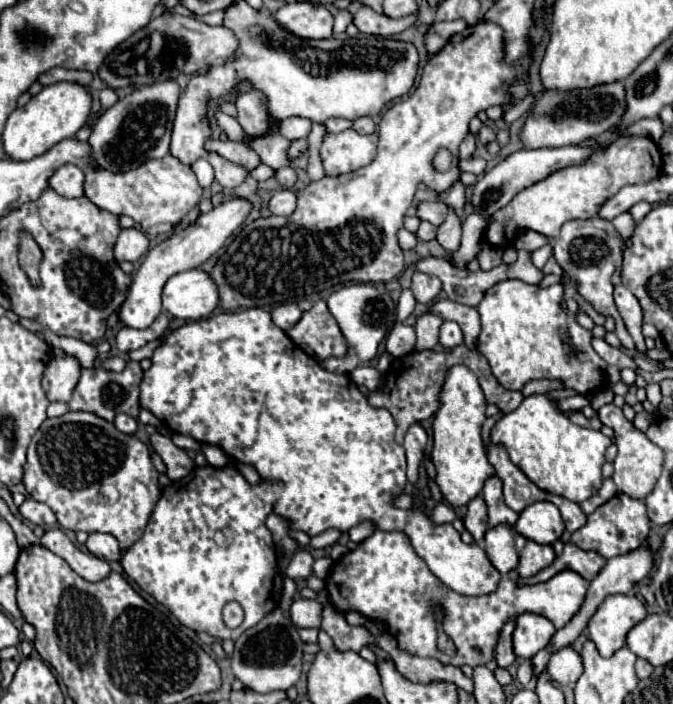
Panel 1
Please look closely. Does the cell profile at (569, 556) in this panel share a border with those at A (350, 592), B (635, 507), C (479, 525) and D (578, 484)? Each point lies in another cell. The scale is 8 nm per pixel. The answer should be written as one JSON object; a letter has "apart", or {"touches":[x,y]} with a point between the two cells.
{"A":{"touches":[553,576]},"B":{"touches":[589,549]},"C":"apart","D":"apart"}

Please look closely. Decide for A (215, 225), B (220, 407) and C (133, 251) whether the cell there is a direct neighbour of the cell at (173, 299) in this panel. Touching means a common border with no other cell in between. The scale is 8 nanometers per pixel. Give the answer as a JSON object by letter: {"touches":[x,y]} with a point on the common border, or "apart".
{"A":{"touches":[168,279]},"B":{"touches":[201,318]},"C":"apart"}

